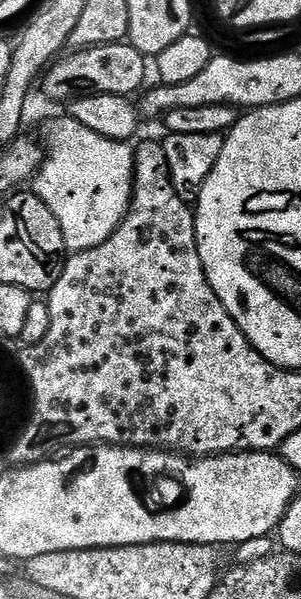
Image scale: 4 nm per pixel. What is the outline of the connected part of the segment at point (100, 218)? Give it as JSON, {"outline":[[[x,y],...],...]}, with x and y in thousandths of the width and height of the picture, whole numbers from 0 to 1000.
{"outline":[[[206,192],[150,209],[150,270],[103,304],[106,321],[196,366],[209,406],[233,424],[332,412],[395,379],[442,331],[445,244],[289,219],[246,195]]]}

